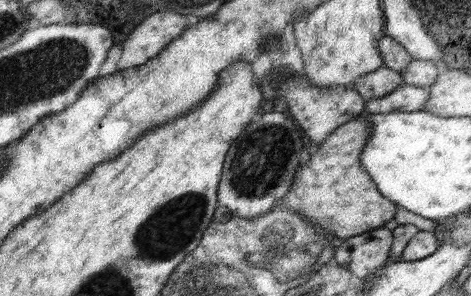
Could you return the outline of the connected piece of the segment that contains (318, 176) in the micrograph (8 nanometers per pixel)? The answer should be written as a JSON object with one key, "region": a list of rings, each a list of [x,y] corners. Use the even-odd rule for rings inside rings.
{"region":[[[365,117],[339,126],[323,142],[319,142],[318,149],[313,155],[309,156],[309,161],[301,164],[301,172],[297,172],[297,175],[293,176],[293,183],[288,194],[285,194],[284,198],[278,201],[278,206],[273,206],[269,211],[275,210],[275,208],[283,208],[283,206],[287,209],[293,209],[301,217],[311,219],[316,224],[316,230],[329,231],[329,233],[333,233],[333,235],[342,239],[384,227],[387,222],[395,218],[397,203],[387,199],[377,189],[375,181],[361,165],[361,152],[363,152],[367,140],[369,140],[369,121]]]}

